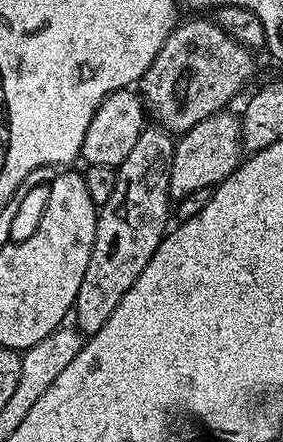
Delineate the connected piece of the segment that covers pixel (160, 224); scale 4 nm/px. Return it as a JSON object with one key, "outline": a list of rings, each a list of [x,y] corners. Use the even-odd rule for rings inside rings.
{"outline":[[[147,126],[141,138],[137,138],[137,146],[133,146],[129,158],[118,166],[119,177],[113,198],[99,209],[93,254],[89,254],[89,266],[85,266],[85,278],[81,278],[81,290],[77,290],[73,309],[74,327],[84,337],[92,336],[113,318],[113,310],[117,310],[121,298],[129,294],[129,286],[137,282],[141,270],[145,270],[149,258],[153,258],[157,246],[169,231],[167,211],[173,203],[169,174],[174,153],[172,133],[158,126]]]}

